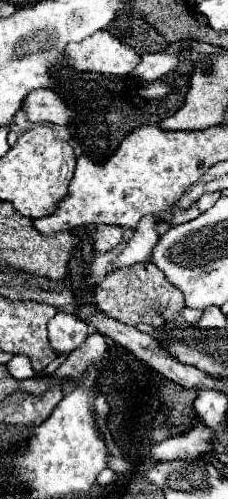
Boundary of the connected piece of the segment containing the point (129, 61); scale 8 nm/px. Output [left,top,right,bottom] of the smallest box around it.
[67,30,141,76]

